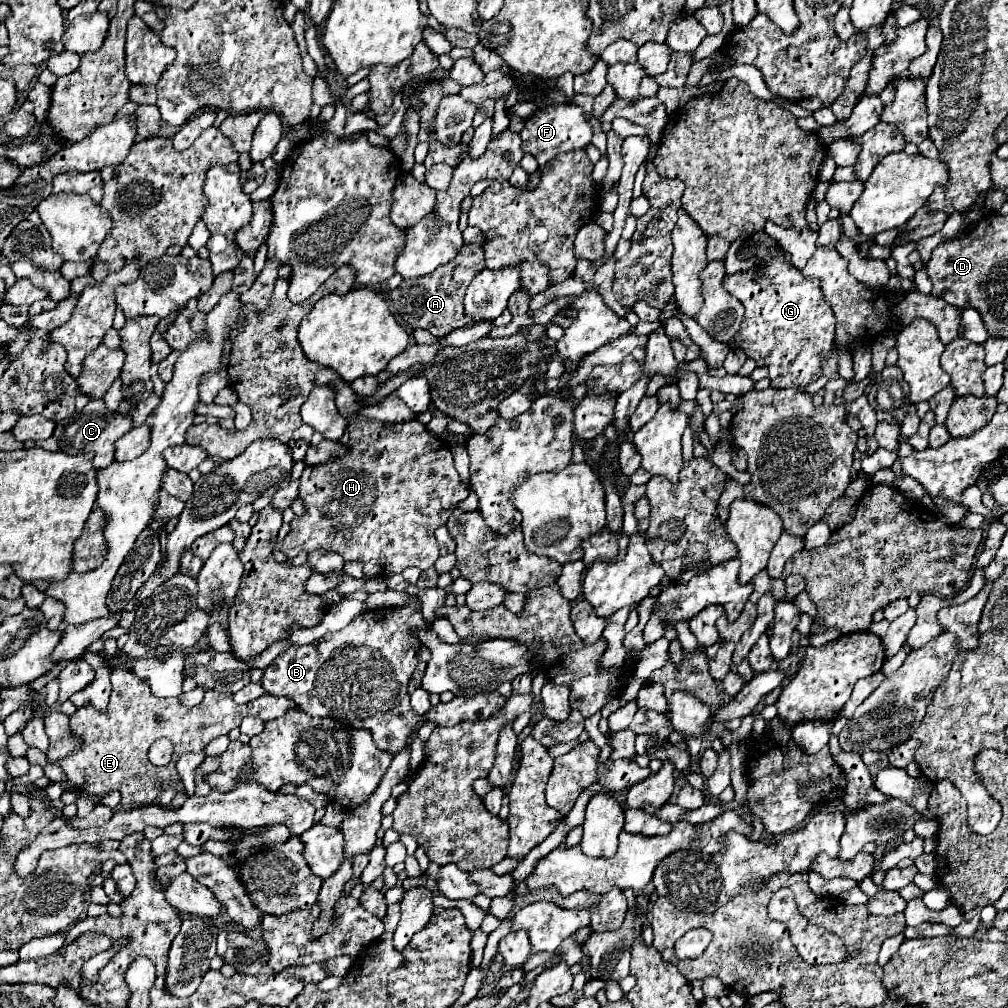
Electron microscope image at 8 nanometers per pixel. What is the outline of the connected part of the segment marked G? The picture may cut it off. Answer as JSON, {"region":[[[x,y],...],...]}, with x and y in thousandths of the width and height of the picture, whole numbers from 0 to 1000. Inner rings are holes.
{"region":[[[771,248],[759,264],[717,276],[719,288],[739,304],[739,313],[727,335],[727,343],[735,345],[751,363],[763,367],[765,385],[769,387],[809,379],[814,373],[816,353],[826,345],[828,335],[828,313],[814,290],[814,280],[811,276],[799,276],[777,254]]]}

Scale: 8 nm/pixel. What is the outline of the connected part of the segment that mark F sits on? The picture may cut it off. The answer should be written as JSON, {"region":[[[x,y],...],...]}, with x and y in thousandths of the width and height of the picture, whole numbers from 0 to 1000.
{"region":[[[557,103],[557,105],[543,105],[533,109],[529,115],[525,115],[521,119],[521,127],[517,129],[517,139],[519,139],[519,149],[527,155],[531,155],[531,159],[535,161],[535,167],[539,167],[543,163],[543,159],[547,159],[553,153],[559,151],[568,151],[568,149],[576,149],[586,141],[588,135],[588,127],[586,123],[580,119],[578,107],[570,105],[570,103]]]}

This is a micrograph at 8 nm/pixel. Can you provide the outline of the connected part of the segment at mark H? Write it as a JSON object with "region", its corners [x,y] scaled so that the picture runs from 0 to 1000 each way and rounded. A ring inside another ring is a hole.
{"region":[[[350,413],[346,417],[344,450],[322,460],[305,462],[297,478],[297,494],[303,498],[305,510],[289,518],[289,528],[281,536],[279,548],[291,554],[295,548],[320,544],[338,550],[342,556],[358,556],[362,562],[362,575],[378,573],[382,567],[384,571],[396,569],[404,562],[414,562],[418,565],[428,563],[436,554],[432,526],[439,522],[447,506],[465,492],[465,482],[457,478],[449,462],[449,450],[439,435],[430,433],[418,419],[388,421],[362,413]]]}

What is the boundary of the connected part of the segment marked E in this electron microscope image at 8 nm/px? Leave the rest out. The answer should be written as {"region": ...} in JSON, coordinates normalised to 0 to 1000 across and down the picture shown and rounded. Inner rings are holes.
{"region":[[[116,663],[110,669],[110,679],[112,685],[106,706],[84,700],[76,702],[76,706],[70,710],[70,728],[74,732],[80,732],[80,742],[61,754],[55,754],[55,758],[61,760],[72,782],[80,786],[100,790],[108,788],[110,784],[118,784],[120,802],[124,804],[150,798],[158,788],[154,782],[154,774],[168,772],[172,776],[180,776],[174,762],[180,748],[201,746],[211,732],[237,722],[239,714],[245,710],[257,710],[265,716],[283,708],[287,702],[293,702],[287,692],[275,692],[267,688],[261,688],[259,692],[245,698],[233,698],[227,687],[213,685],[207,685],[197,700],[186,702],[178,696],[178,692],[152,690],[148,679],[136,673],[128,663]],[[156,732],[168,732],[174,740],[170,756],[160,762],[152,760],[146,752],[146,744]]]}

